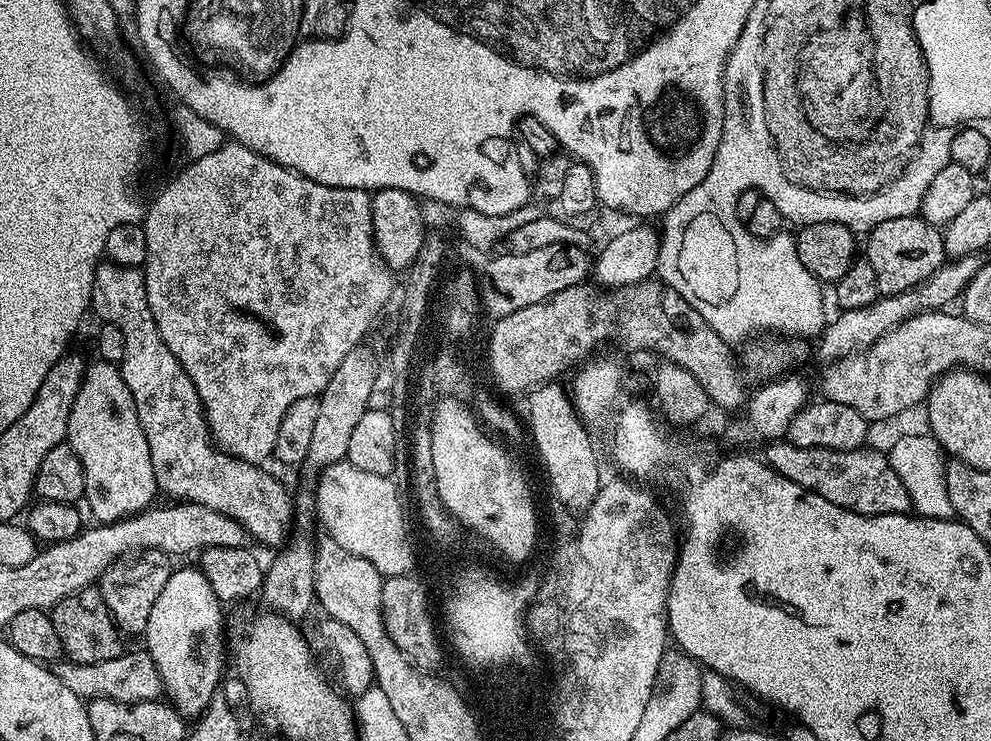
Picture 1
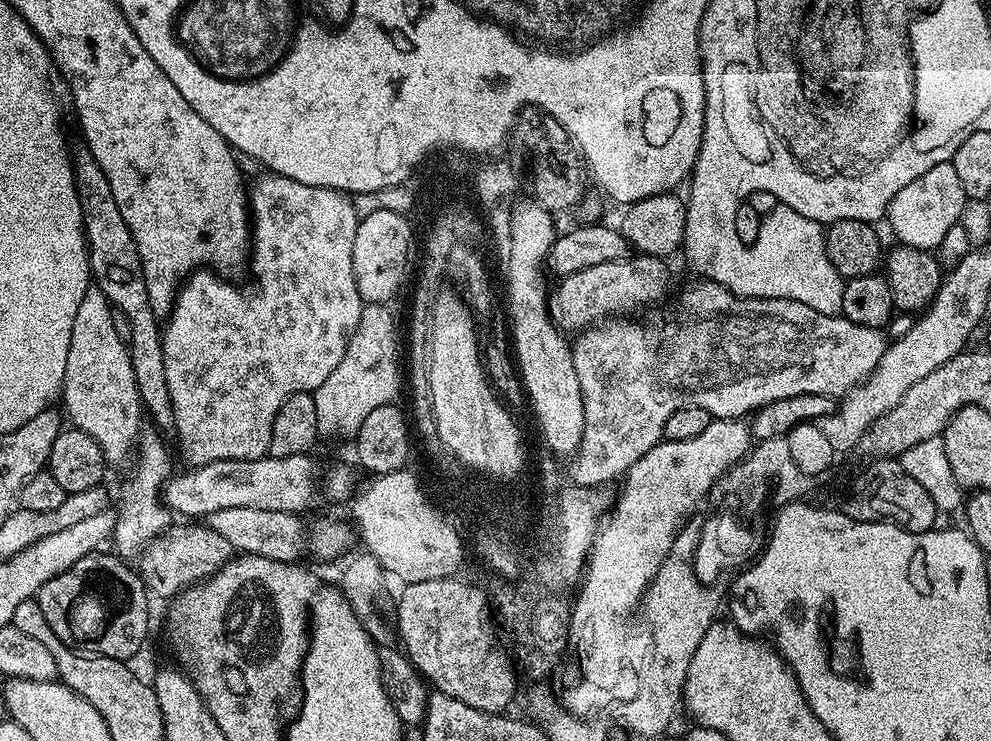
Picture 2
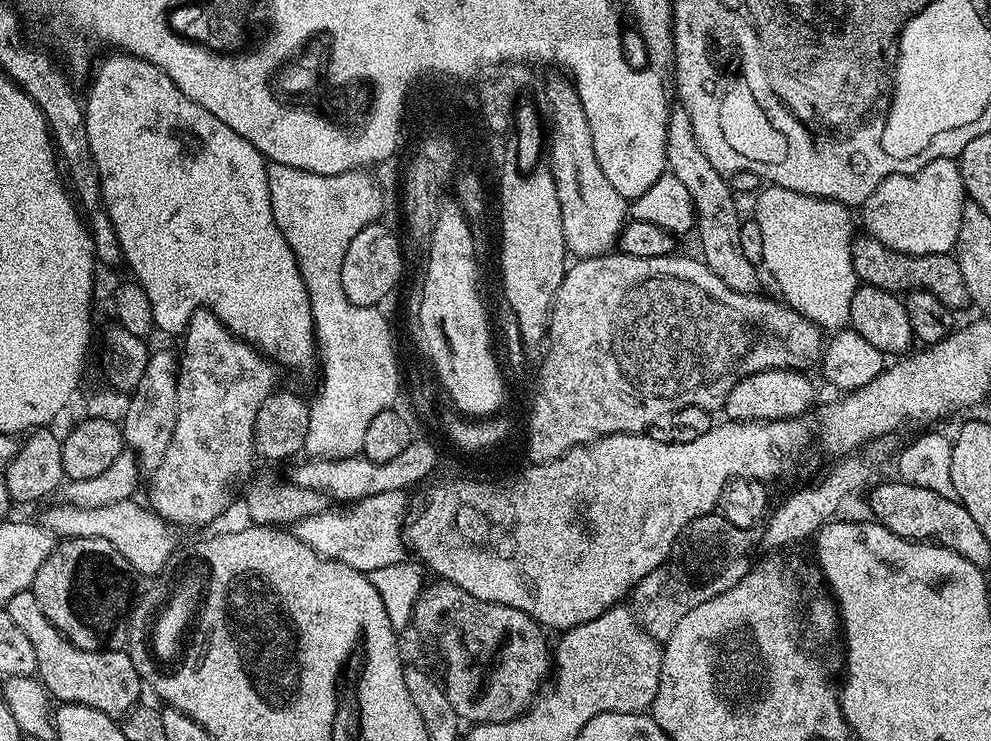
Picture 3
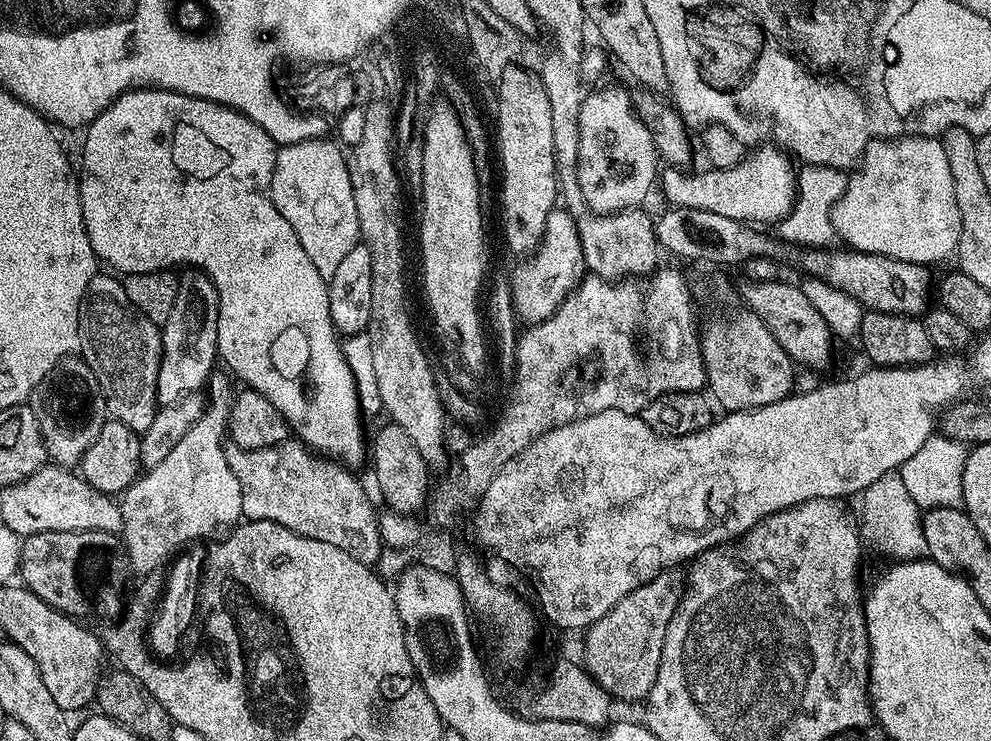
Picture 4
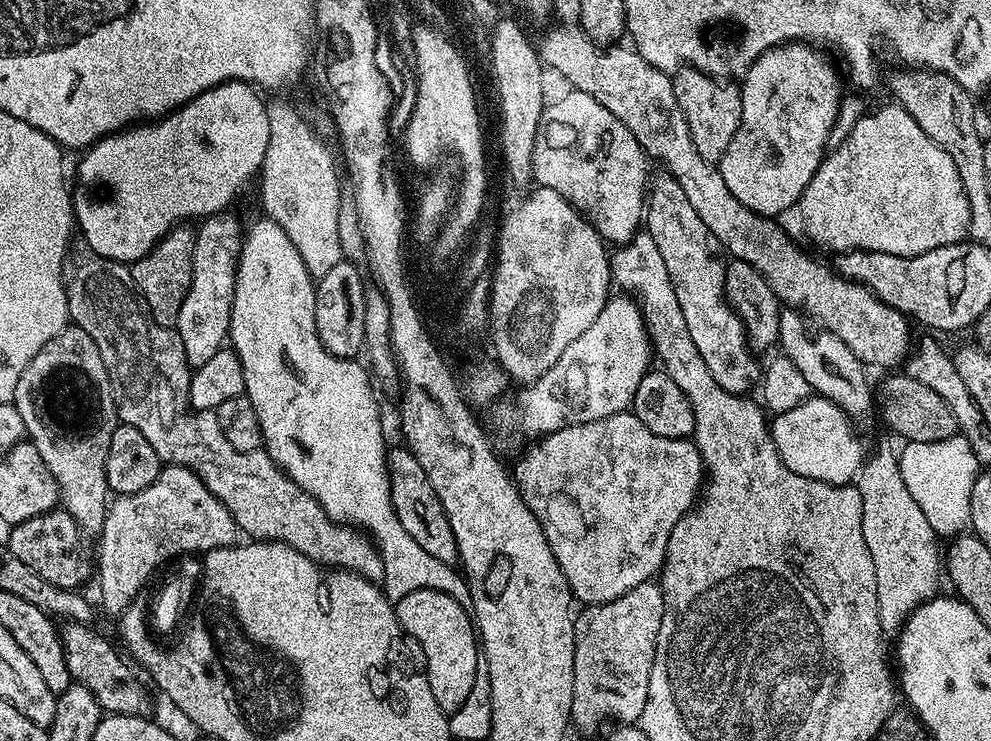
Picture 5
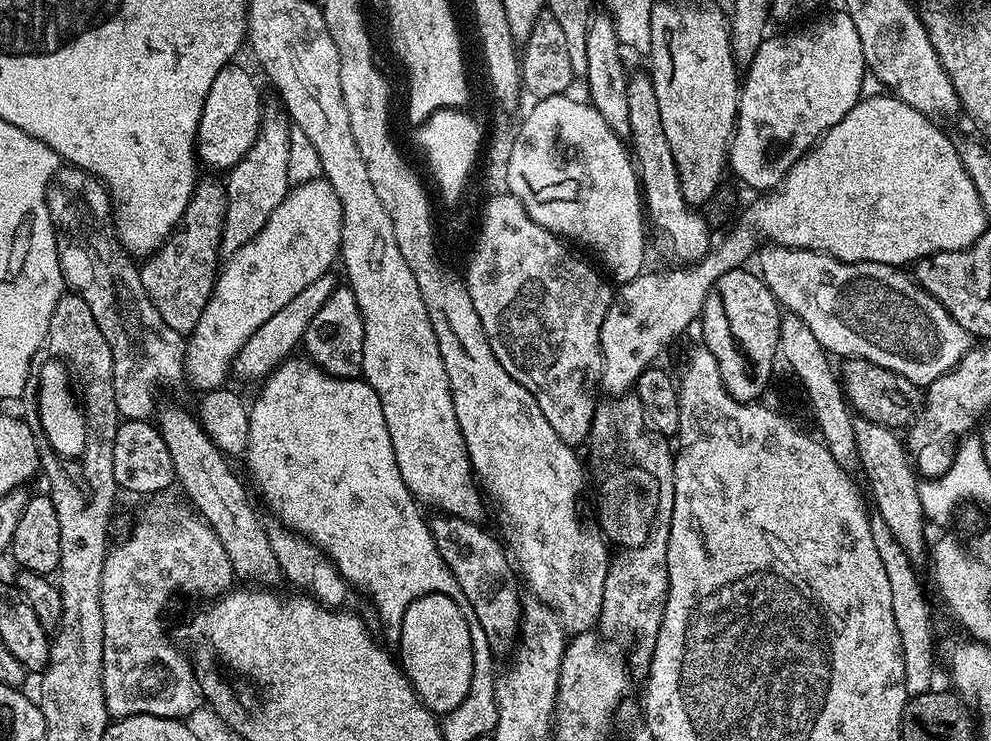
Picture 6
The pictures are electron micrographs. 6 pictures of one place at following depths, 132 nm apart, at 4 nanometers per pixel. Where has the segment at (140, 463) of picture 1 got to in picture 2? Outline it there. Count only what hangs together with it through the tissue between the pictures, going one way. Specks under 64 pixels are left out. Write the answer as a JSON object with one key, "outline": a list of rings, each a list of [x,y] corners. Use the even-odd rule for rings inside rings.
{"outline":[[[90,286],[86,290],[74,316],[62,393],[62,405],[64,404],[63,411],[66,413],[67,423],[71,427],[82,430],[82,434],[90,434],[90,438],[98,442],[105,461],[109,465],[120,464],[127,456],[129,459],[142,435],[142,427],[140,428],[142,405],[138,386],[134,382],[134,366],[128,354],[127,343],[115,333],[113,311],[100,288]]]}

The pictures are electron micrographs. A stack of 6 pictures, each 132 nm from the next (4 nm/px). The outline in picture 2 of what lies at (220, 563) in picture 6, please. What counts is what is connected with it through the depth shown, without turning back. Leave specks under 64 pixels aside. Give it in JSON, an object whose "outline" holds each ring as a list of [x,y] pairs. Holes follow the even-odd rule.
{"outline":[[[264,174],[264,177],[250,188],[250,220],[252,243],[250,245],[250,272],[256,275],[256,281],[249,288],[239,288],[236,282],[211,270],[197,270],[181,283],[172,311],[166,317],[160,341],[166,370],[166,386],[172,399],[172,423],[174,433],[180,439],[180,448],[189,461],[189,465],[209,464],[219,460],[257,460],[268,455],[270,430],[282,402],[299,392],[316,391],[322,382],[333,373],[342,354],[346,354],[350,330],[358,326],[358,318],[364,309],[364,301],[358,294],[354,282],[354,234],[358,223],[358,213],[353,197],[338,192],[335,188],[306,186],[306,182],[294,182],[275,174]]]}

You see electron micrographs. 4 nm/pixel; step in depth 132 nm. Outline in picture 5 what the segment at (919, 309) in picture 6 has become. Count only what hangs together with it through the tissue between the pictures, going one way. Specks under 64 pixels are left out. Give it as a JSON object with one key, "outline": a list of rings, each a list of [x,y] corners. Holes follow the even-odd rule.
{"outline":[[[555,27],[538,40],[543,67],[548,70],[553,68],[566,83],[573,84],[584,95],[581,97],[598,106],[606,106],[606,110],[610,110],[610,114],[614,114],[614,118],[618,118],[618,122],[622,122],[622,126],[626,126],[626,130],[634,134],[645,157],[653,161],[656,159],[664,167],[661,169],[667,175],[673,176],[678,186],[682,186],[687,200],[694,205],[698,218],[702,218],[702,222],[710,226],[714,238],[718,238],[729,257],[749,263],[754,270],[758,270],[781,302],[789,309],[804,313],[809,321],[817,320],[823,331],[833,332],[835,336],[842,338],[842,342],[846,342],[846,346],[854,350],[854,354],[864,365],[872,367],[873,364],[876,368],[888,368],[884,370],[895,369],[892,368],[895,364],[896,367],[903,365],[914,347],[913,325],[909,317],[901,314],[894,306],[882,302],[865,284],[848,280],[841,276],[835,267],[828,265],[827,268],[822,261],[815,260],[808,252],[803,252],[776,225],[779,223],[775,219],[758,215],[754,210],[742,206],[742,202],[738,202],[738,198],[730,194],[726,182],[722,182],[719,167],[713,161],[702,158],[702,154],[698,154],[698,146],[694,146],[694,138],[690,138],[690,126],[686,126],[686,114],[682,114],[682,106],[678,106],[678,98],[674,98],[672,76],[669,73],[650,66],[650,62],[642,59],[631,47],[598,46],[586,33],[581,32],[579,27]]]}

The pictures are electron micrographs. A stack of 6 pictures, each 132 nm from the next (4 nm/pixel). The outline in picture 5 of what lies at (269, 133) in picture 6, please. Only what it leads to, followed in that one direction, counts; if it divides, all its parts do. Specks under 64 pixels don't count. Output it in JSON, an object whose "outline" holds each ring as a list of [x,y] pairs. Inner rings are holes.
{"outline":[[[217,214],[209,216],[203,221],[201,228],[195,229],[196,246],[192,255],[192,281],[190,290],[186,290],[186,298],[182,298],[182,310],[178,310],[178,322],[174,331],[182,338],[184,353],[189,365],[193,369],[200,368],[210,361],[214,354],[225,347],[228,340],[228,327],[230,326],[230,314],[232,313],[232,299],[234,298],[234,286],[236,285],[236,267],[240,261],[240,248],[244,244],[245,229],[232,214]]]}

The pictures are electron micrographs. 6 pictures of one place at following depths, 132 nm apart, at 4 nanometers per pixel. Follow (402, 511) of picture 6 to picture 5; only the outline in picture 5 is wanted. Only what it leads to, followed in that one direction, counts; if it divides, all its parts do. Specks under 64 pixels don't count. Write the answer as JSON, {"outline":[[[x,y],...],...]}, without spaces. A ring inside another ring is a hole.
{"outline":[[[264,218],[261,221],[261,224],[247,225],[244,244],[240,248],[241,257],[236,267],[236,285],[234,286],[234,298],[232,299],[228,340],[230,341],[231,350],[235,352],[238,362],[242,366],[244,391],[248,401],[252,403],[258,414],[258,422],[262,426],[262,434],[264,435],[263,447],[266,449],[268,457],[275,460],[277,466],[283,468],[291,480],[298,482],[298,486],[302,486],[302,490],[306,490],[306,494],[314,497],[326,510],[326,514],[331,520],[336,520],[340,524],[355,526],[371,537],[382,558],[382,566],[384,567],[382,587],[384,595],[389,600],[395,602],[406,598],[406,594],[410,594],[410,590],[418,590],[419,587],[455,588],[460,597],[468,596],[467,583],[463,575],[453,565],[442,563],[438,558],[434,558],[434,554],[426,554],[426,550],[422,550],[422,546],[418,546],[418,542],[414,542],[414,538],[410,538],[410,534],[400,531],[398,514],[394,512],[394,506],[392,505],[392,490],[388,477],[389,449],[384,448],[384,424],[380,421],[380,404],[376,401],[375,390],[372,389],[372,384],[374,385],[373,377],[370,375],[369,369],[359,359],[338,358],[334,354],[330,354],[326,350],[326,346],[322,346],[322,338],[318,338],[318,326],[314,318],[314,306],[316,305],[314,277],[309,272],[306,262],[302,262],[302,254],[298,254],[294,242],[287,239],[286,230],[282,230],[282,226],[278,226],[278,222],[273,220]]]}

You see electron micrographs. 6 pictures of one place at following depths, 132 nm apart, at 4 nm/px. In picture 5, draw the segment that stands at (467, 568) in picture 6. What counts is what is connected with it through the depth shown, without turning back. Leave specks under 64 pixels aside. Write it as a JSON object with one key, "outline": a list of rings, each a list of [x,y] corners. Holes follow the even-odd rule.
{"outline":[[[407,446],[392,448],[388,453],[388,477],[392,490],[392,505],[398,514],[400,531],[410,534],[426,554],[434,554],[444,564],[455,565],[458,557],[454,530],[450,530],[450,518],[446,518],[446,510],[442,510],[442,502],[438,502],[438,494],[434,494],[434,486],[430,486],[430,478],[426,478],[426,470],[422,470],[422,462]]]}

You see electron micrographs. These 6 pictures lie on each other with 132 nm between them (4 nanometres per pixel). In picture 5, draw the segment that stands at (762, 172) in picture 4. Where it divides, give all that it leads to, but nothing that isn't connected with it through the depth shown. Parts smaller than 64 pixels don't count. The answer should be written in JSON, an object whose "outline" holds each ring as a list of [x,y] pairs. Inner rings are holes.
{"outline":[[[789,42],[779,48],[771,48],[764,52],[752,64],[751,70],[742,78],[739,85],[742,114],[740,125],[718,167],[722,174],[722,182],[750,210],[760,216],[780,218],[787,208],[801,203],[806,186],[820,169],[826,156],[831,128],[835,124],[836,115],[842,97],[840,76],[836,68],[823,56],[819,47],[807,42]]]}

